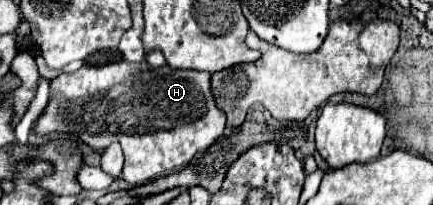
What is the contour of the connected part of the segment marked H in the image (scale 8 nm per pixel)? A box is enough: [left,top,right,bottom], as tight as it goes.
[32,59,226,187]

